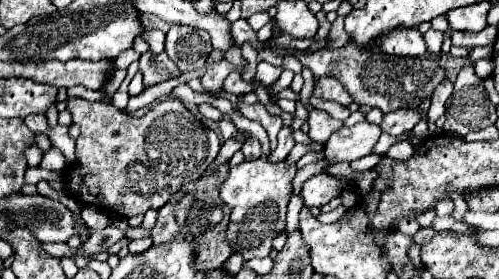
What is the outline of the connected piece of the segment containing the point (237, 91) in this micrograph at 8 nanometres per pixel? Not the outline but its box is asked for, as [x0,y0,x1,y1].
[223,70,261,96]

